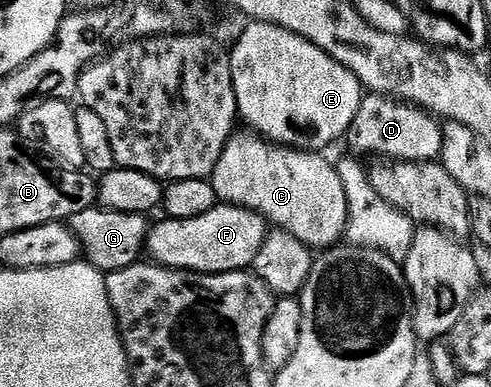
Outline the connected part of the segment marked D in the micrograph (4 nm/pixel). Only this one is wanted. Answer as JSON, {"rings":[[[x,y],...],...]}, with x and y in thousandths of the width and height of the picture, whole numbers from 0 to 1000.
{"rings":[[[749,238],[735,276],[707,336],[705,372],[715,372],[723,395],[741,395],[756,411],[802,411],[804,416],[882,416],[892,419],[902,403],[902,323],[896,305],[876,295],[851,271],[831,271],[802,251],[782,251],[776,240]]]}

